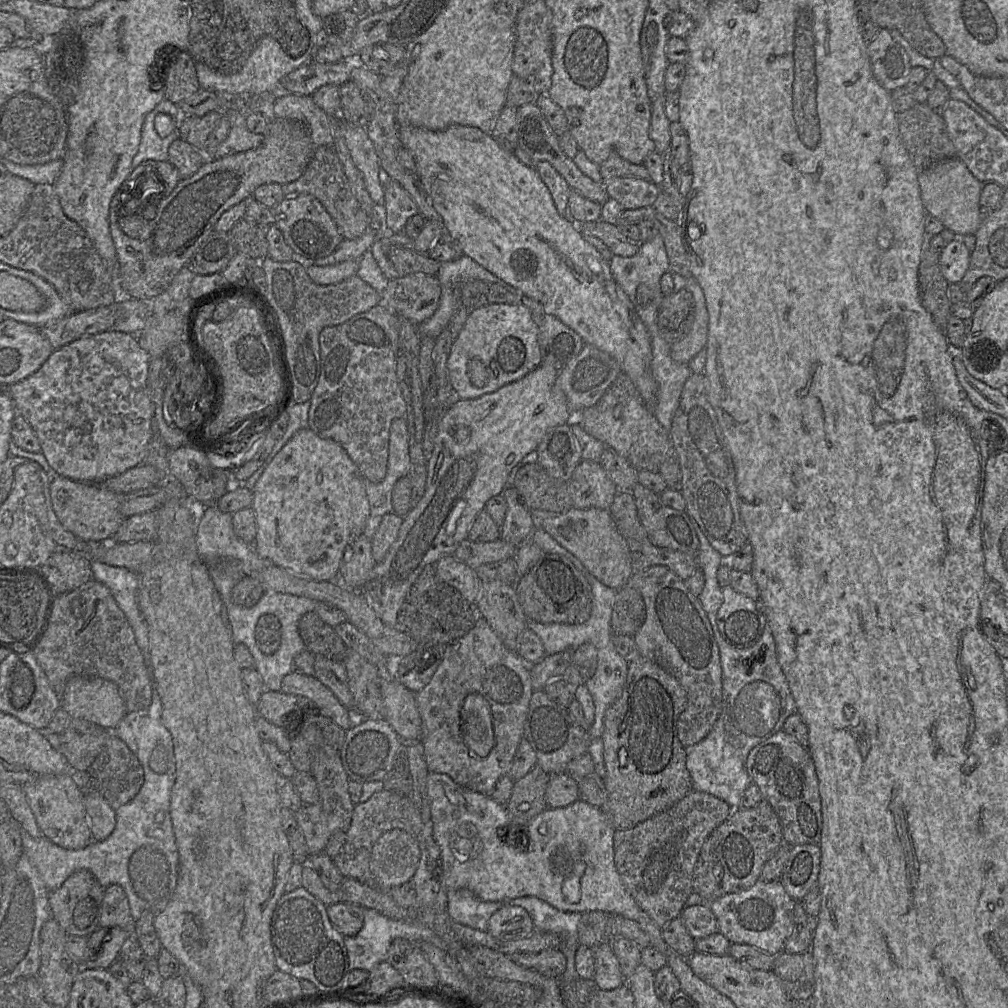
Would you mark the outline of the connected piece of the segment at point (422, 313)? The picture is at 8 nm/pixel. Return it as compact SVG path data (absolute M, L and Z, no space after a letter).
M414 273L389 280L379 305L418 325L434 314L440 296L441 286L436 276Z

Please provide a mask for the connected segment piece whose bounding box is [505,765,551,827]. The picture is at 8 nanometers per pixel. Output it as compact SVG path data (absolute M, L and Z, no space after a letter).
M536 765L514 782L511 797L505 805L511 815L511 822L524 827L547 808L545 793L550 777Z

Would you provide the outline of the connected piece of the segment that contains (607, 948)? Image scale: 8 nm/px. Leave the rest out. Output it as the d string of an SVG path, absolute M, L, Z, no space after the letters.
M611 942L593 948L595 959L594 982L598 989L611 990L625 983L620 965L615 956Z

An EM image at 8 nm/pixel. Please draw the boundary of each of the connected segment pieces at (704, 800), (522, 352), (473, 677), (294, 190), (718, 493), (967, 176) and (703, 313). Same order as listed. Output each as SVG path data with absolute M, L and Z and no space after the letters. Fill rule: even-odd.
M692 789L672 807L638 823L632 828L618 829L614 833L614 863L618 873L640 908L663 928L674 918L681 916L686 901L693 892L693 871L702 845L733 811L722 799L706 792Z
M521 302L493 303L470 311L447 359L448 381L456 398L475 399L523 378L541 364L539 328L530 309ZM473 359L481 360L488 371L484 387L475 386L469 377L468 363Z
M480 616L467 634L444 646L442 661L430 682L414 693L422 721L420 740L428 773L447 774L463 788L490 797L497 780L507 775L523 738L533 691L528 664L510 651Z
M333 146L315 148L313 158L305 172L297 180L282 185L282 190L285 197L309 194L318 199L344 239L353 240L362 236L371 224L371 219L360 207L351 189Z
M692 373L686 380L668 435L679 459L682 482L680 492L685 501L685 512L702 531L709 544L723 558L729 558L747 543L747 535L740 518L731 452L717 415L707 398L703 373Z
M946 158L921 169L918 174L918 183L926 214L937 218L945 228L957 235L976 233L983 219L980 206L983 183L974 177L961 159Z
M692 276L686 278L685 289L693 295L695 318L688 334L671 345L672 359L682 364L688 364L704 346L706 349L708 335L708 312L703 291Z

